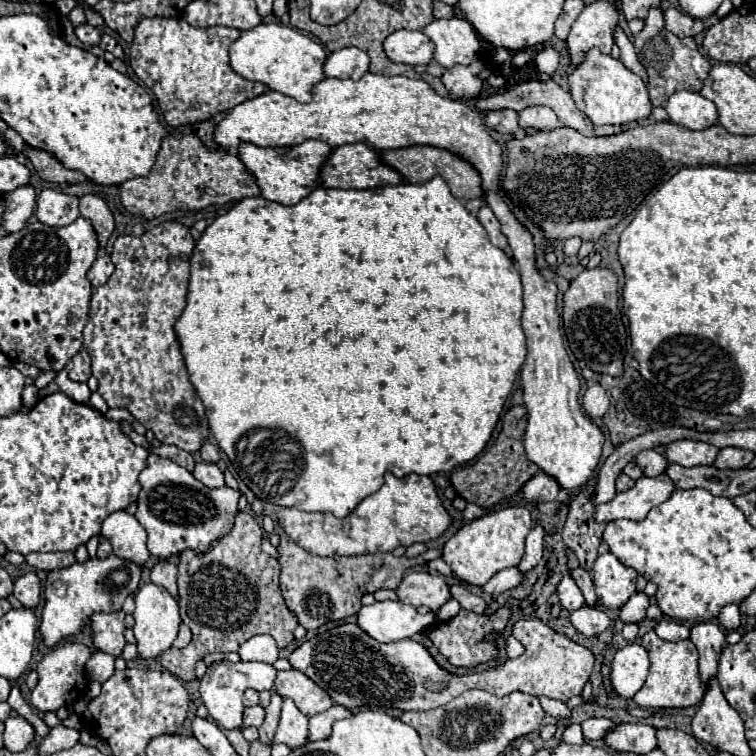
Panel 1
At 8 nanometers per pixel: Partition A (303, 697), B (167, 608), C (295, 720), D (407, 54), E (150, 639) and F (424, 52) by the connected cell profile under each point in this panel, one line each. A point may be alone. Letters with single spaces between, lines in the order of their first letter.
A
B E
C
D F

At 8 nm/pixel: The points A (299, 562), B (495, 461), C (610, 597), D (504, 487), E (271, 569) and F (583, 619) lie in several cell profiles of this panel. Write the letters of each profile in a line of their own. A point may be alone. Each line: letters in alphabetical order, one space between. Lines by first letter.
A
B D
C
E
F

